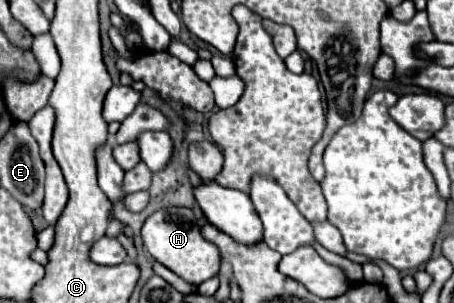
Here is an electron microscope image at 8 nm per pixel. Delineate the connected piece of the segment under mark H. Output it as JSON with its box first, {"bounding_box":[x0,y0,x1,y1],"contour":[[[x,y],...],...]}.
{"bounding_box":[142,208,220,286],"contour":[[[164,208],[164,210],[154,212],[144,222],[142,244],[154,260],[158,260],[160,264],[164,264],[166,268],[176,272],[182,280],[186,280],[194,286],[198,286],[204,280],[218,274],[220,252],[212,242],[202,238],[200,224],[198,224],[196,216],[192,214],[192,210],[188,210],[188,208]]]}

